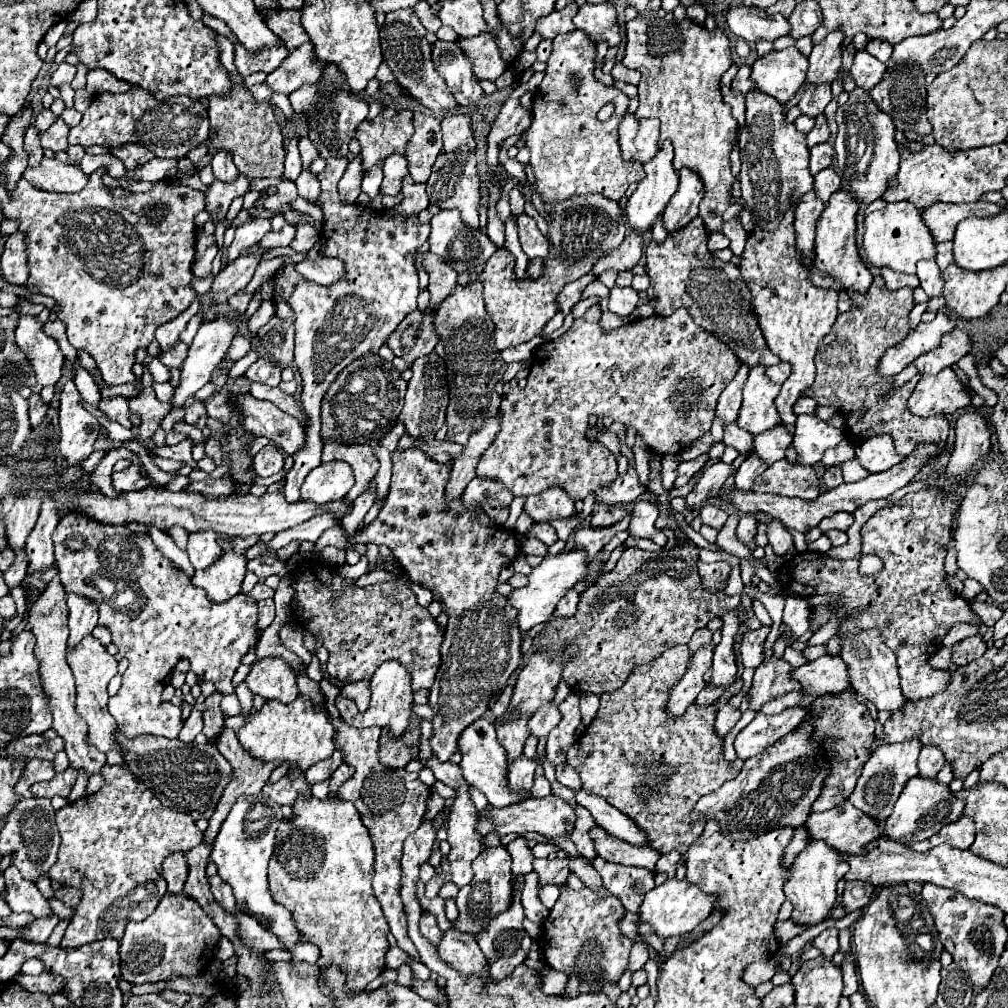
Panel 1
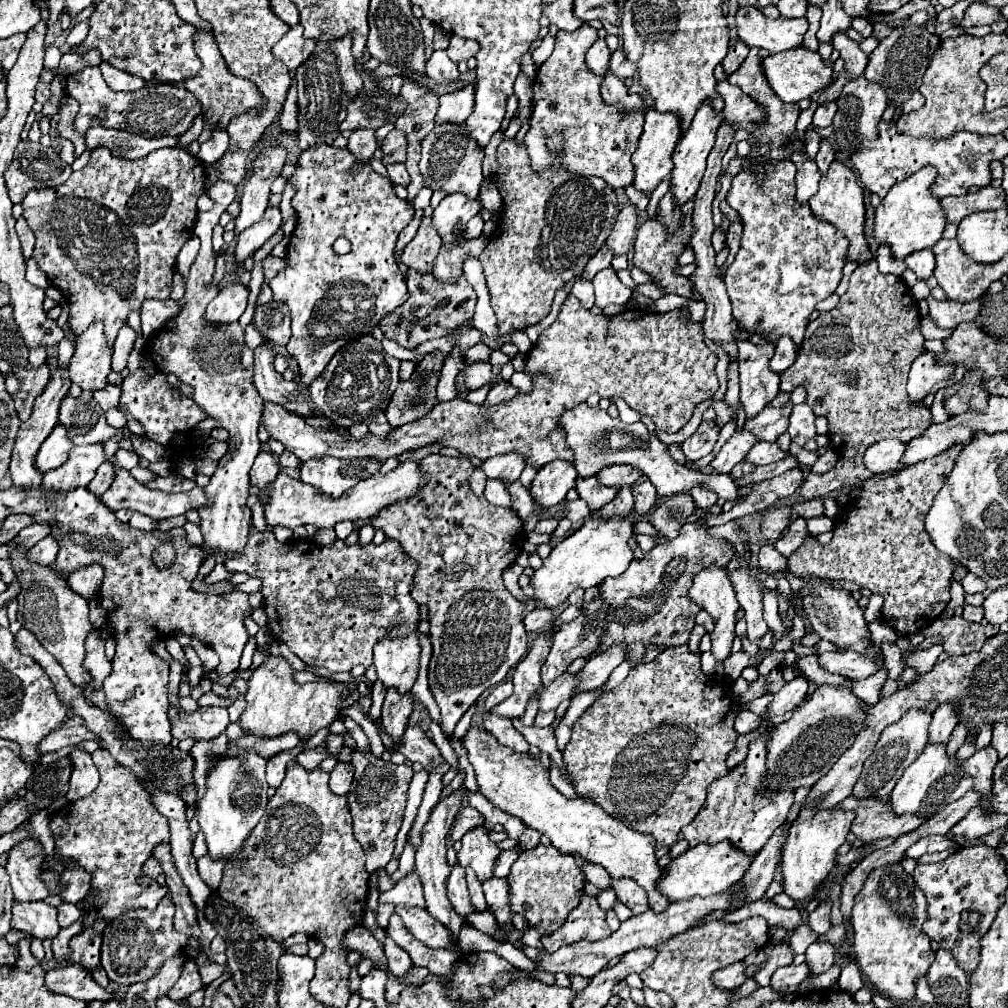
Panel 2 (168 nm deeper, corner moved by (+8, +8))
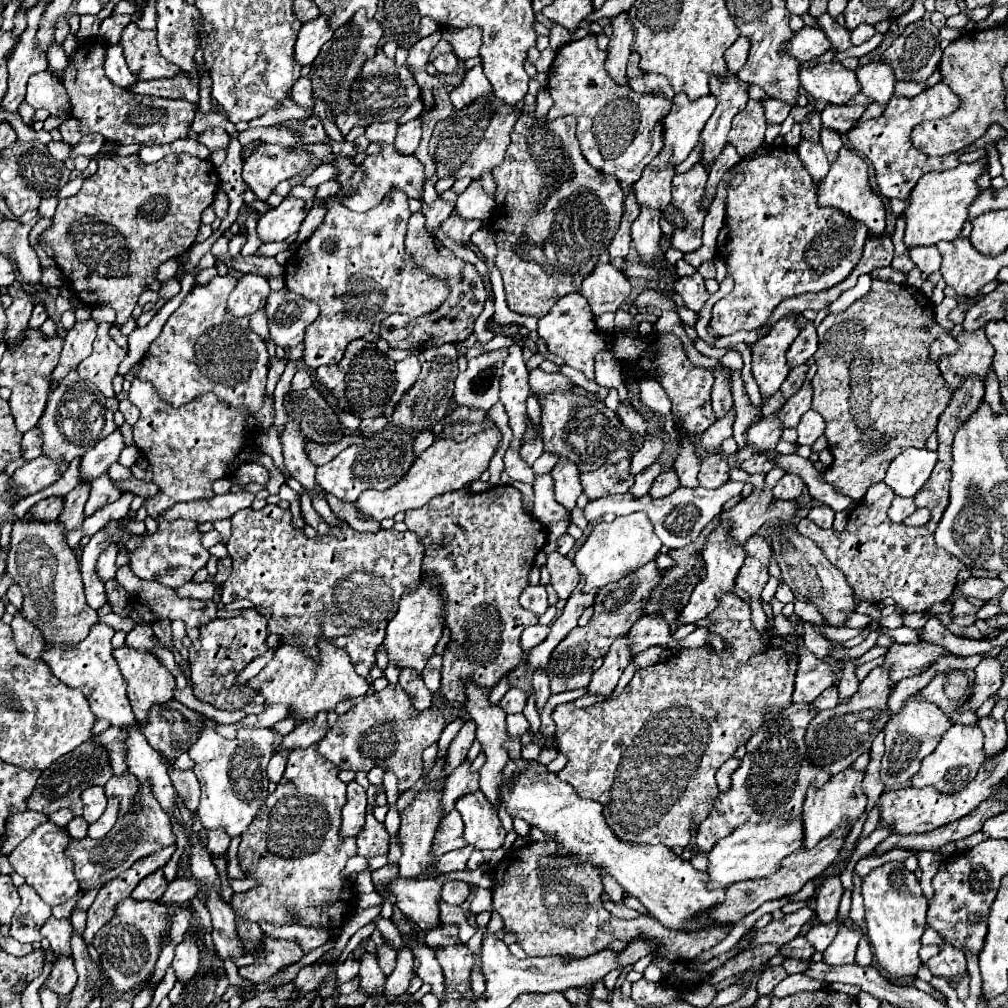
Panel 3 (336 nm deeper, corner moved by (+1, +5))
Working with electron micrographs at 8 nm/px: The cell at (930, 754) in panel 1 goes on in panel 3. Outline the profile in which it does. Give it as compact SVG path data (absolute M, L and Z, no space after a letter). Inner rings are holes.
M986 657L976 667L976 689L972 693L972 709L978 709L990 695L1002 687L1002 661L998 657Z

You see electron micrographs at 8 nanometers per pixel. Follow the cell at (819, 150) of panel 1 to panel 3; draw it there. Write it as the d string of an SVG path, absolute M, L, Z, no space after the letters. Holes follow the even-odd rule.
M818 111L808 115L808 117L804 117L800 125L802 125L802 137L806 137L810 141L816 141L816 143L820 141L820 127L822 127L822 123L820 123L820 113Z

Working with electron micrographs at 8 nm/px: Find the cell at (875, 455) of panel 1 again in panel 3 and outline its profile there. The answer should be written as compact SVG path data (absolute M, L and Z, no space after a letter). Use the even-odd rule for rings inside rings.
M906 449L892 461L884 483L900 497L914 497L924 487L936 465L936 453L928 449Z

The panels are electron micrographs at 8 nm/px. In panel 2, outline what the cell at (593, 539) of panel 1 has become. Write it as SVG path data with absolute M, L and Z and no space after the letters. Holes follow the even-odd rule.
M631 488L619 490L619 494L615 496L613 502L609 502L607 506L603 506L601 510L595 512L597 518L625 518L633 514L633 494Z

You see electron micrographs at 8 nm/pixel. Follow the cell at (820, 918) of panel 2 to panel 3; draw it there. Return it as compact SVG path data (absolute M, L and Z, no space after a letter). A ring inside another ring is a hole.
M828 875L818 885L818 893L816 893L816 915L818 915L820 923L830 923L836 917L842 893L844 893L844 887L842 887L838 875Z

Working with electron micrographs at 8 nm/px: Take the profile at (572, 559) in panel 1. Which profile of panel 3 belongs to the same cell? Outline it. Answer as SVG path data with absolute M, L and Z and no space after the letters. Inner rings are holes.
M632 513L626 517L616 517L612 523L598 523L586 543L574 557L574 565L578 567L580 575L586 577L584 589L600 589L620 577L636 571L638 567L646 565L656 557L660 551L662 541L654 533L652 521L646 513Z

